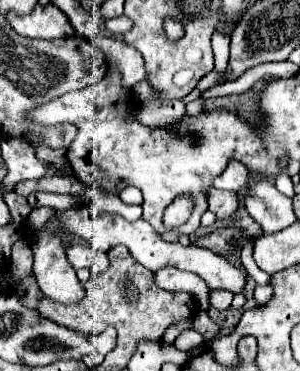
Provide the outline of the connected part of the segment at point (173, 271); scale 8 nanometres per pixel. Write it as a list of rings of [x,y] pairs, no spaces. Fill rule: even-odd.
[[[165,265],[159,271],[155,271],[155,283],[167,291],[189,293],[193,297],[193,301],[197,303],[199,311],[207,311],[207,307],[209,307],[209,289],[207,289],[207,283],[203,283],[199,279],[199,275]]]

